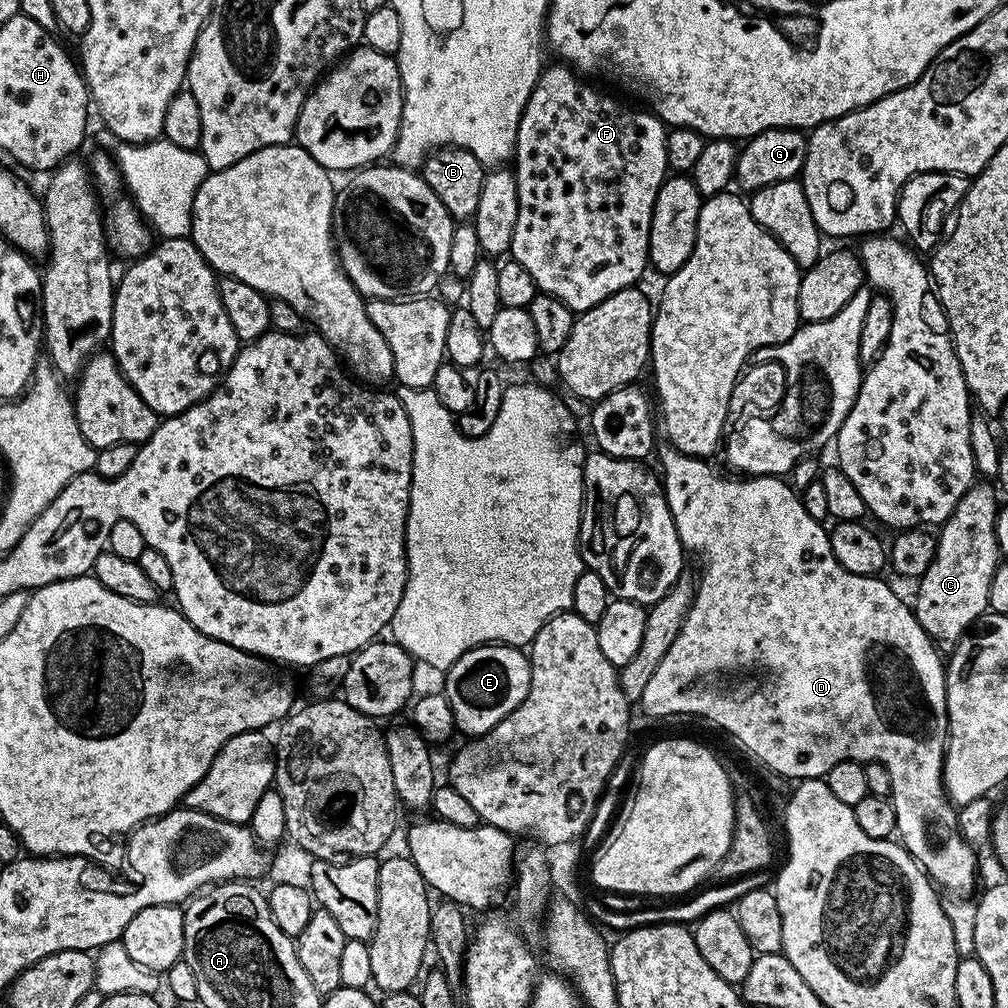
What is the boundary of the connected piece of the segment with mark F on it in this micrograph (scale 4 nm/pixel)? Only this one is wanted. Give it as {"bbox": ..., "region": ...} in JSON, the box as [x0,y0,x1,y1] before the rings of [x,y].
{"bbox":[511,62,669,314],"region":[[[555,62],[541,71],[536,80],[534,90],[524,107],[524,113],[518,126],[518,138],[514,149],[514,171],[518,186],[518,222],[514,222],[512,235],[511,259],[518,261],[526,270],[530,270],[530,278],[534,278],[537,289],[545,296],[553,296],[561,300],[573,313],[579,314],[598,306],[610,294],[623,288],[631,288],[643,274],[648,263],[648,239],[650,238],[650,218],[654,210],[654,202],[658,198],[658,190],[664,185],[669,175],[668,159],[666,158],[666,138],[669,129],[663,120],[659,120],[651,110],[635,112],[632,108],[623,108],[616,100],[603,96],[596,88],[591,88],[587,79],[581,78],[569,65]]]}

